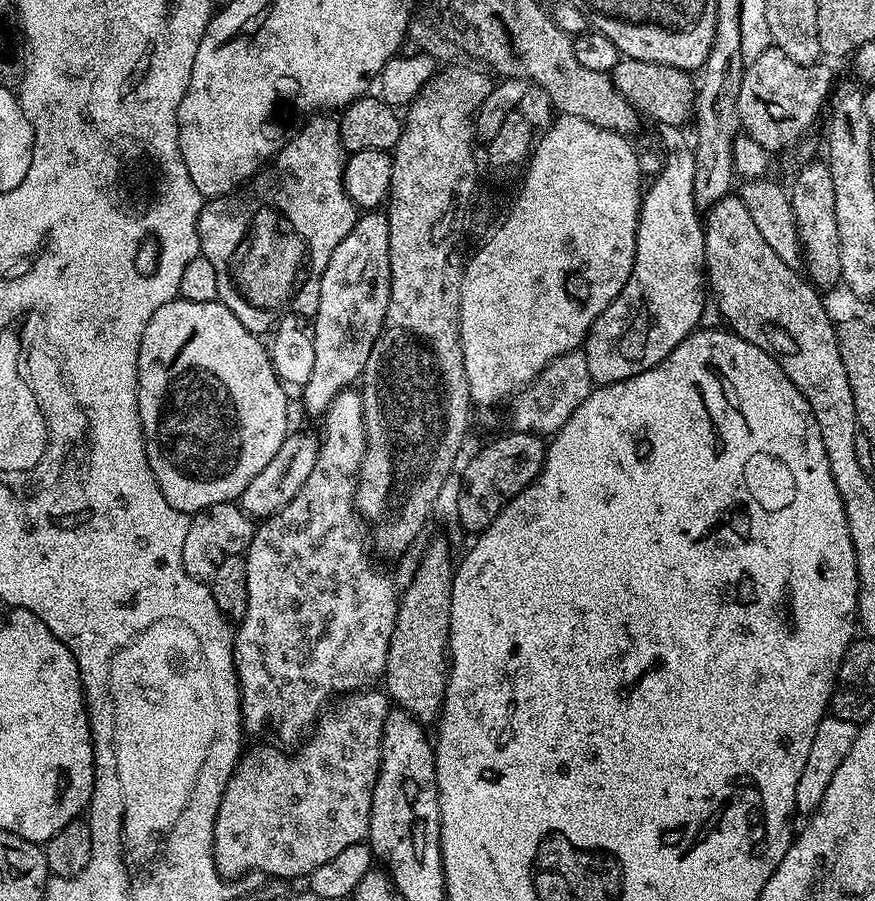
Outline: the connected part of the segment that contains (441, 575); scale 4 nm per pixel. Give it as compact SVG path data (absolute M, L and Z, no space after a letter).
M432 540L424 548L420 561L416 564L416 573L408 585L403 585L399 593L400 609L394 624L394 634L390 640L390 650L386 654L386 666L382 677L391 703L397 708L404 709L421 724L431 725L440 715L440 707L444 704L444 695L448 685L448 639L450 638L450 602L452 601L452 573L454 571L454 556L452 548L444 540Z

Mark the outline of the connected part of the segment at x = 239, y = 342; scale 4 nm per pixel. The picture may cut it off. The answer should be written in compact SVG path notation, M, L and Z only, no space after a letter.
M177 298L154 310L138 354L138 410L150 470L174 510L195 514L215 504L239 501L242 490L288 437L287 391L272 369L265 341L260 340L219 299L190 302Z

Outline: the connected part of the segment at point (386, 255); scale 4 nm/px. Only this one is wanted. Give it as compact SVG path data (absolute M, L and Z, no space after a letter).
M368 210L357 219L356 225L334 246L334 254L330 254L330 262L326 262L326 270L320 283L320 301L314 319L311 321L314 338L314 367L310 379L302 385L304 392L304 408L310 415L321 417L338 398L340 392L347 392L352 384L364 375L366 358L370 358L370 350L374 350L374 342L384 329L386 306L390 306L390 230L388 218L383 211Z

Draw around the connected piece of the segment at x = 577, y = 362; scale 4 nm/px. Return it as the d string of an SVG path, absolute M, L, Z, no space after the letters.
M582 350L567 352L552 360L534 379L515 393L512 404L511 427L518 432L535 432L537 436L551 437L586 402L593 390L590 366L586 366L586 354Z

